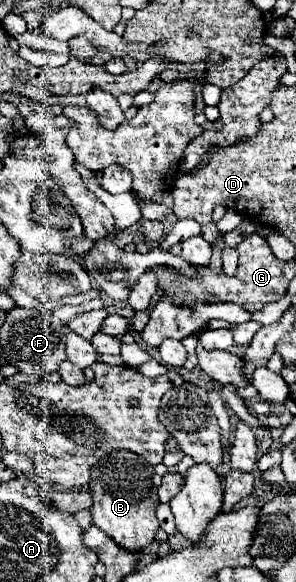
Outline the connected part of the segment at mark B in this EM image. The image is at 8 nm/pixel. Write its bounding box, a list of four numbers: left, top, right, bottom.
[89,452,161,552]

